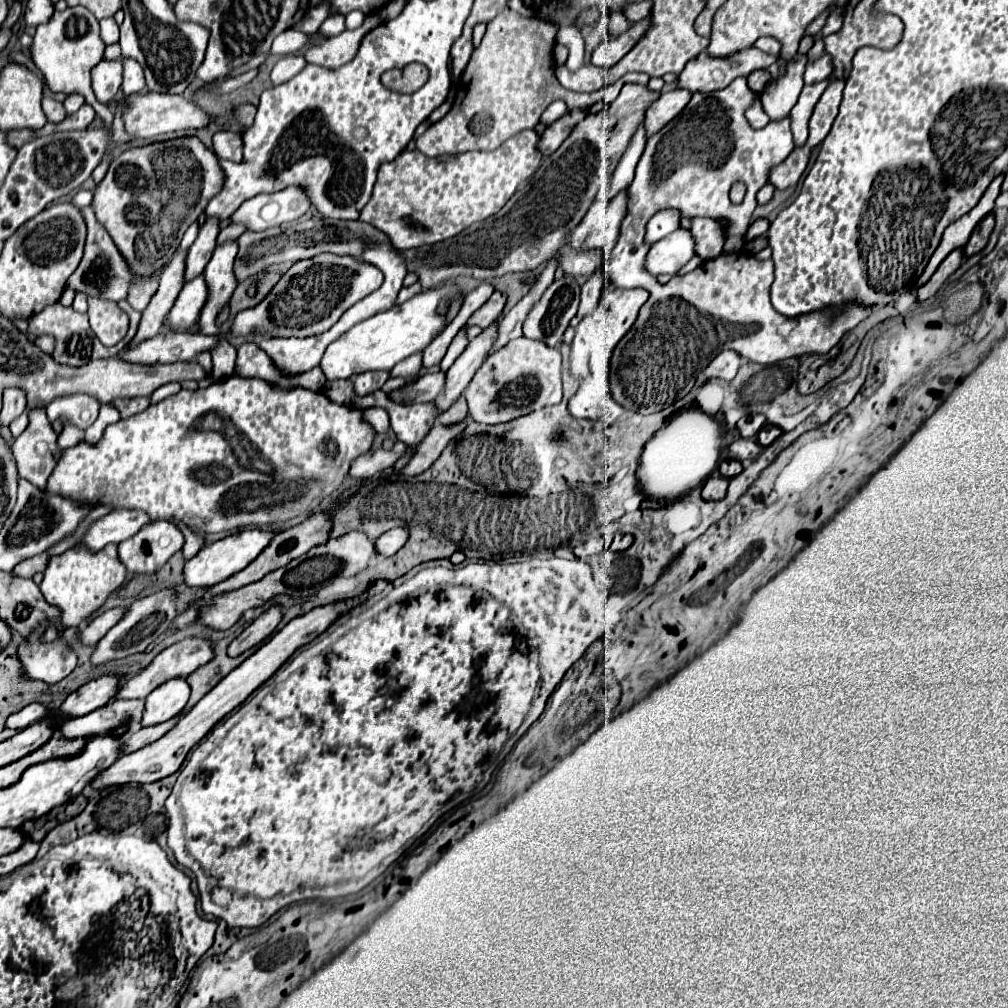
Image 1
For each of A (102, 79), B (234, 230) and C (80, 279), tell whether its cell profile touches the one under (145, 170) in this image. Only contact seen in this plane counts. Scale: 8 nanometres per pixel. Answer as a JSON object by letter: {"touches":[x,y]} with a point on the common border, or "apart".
{"A":"apart","B":"apart","C":{"touches":[116,248]}}

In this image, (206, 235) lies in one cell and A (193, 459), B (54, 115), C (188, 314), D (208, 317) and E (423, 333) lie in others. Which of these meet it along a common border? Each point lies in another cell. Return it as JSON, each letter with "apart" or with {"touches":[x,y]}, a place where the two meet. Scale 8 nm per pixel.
{"A":"apart","B":"apart","C":{"touches":[194,277]},"D":{"touches":[210,259]},"E":"apart"}

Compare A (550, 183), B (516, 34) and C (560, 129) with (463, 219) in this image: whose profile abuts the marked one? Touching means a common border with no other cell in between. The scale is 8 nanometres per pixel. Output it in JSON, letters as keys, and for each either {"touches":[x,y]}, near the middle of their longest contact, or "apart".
{"A":{"touches":[478,221]},"B":{"touches":[474,149]},"C":{"touches":[538,149]}}

